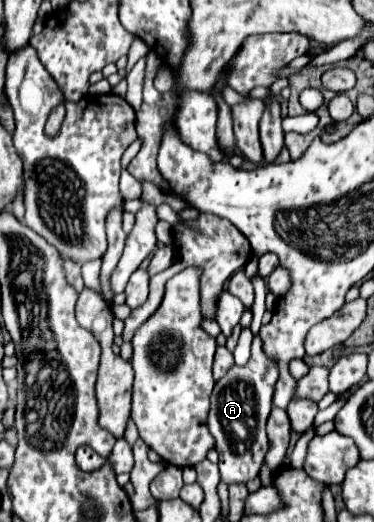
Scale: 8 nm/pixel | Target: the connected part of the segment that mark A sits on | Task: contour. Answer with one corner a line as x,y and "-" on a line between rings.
254,337
252,357
246,367
232,367
226,377
222,377
210,397
208,427
216,439
216,451
220,453
220,477
222,483
248,483
258,477
260,465
268,451
266,419
272,409
272,391
278,379
276,365
262,353
260,337

